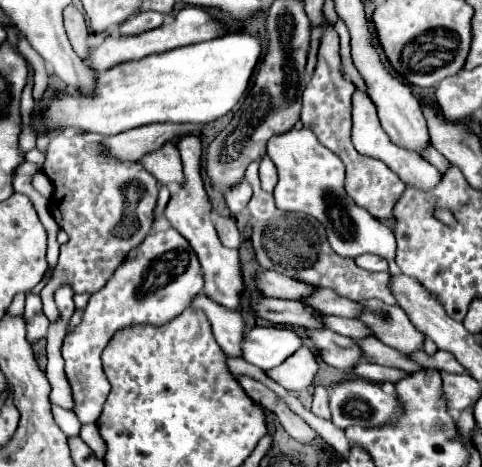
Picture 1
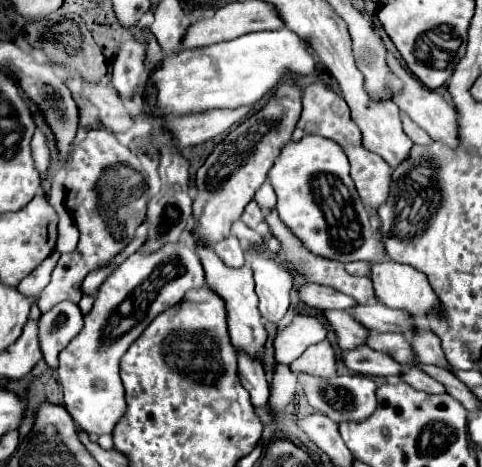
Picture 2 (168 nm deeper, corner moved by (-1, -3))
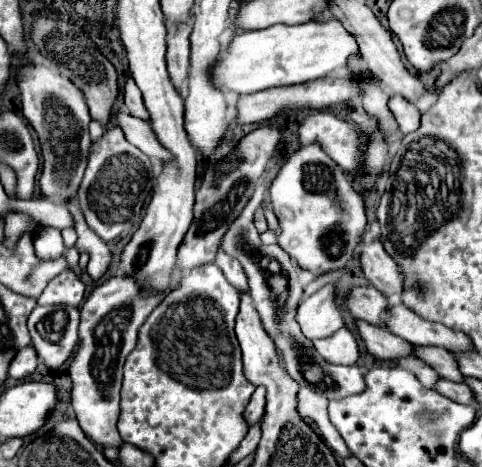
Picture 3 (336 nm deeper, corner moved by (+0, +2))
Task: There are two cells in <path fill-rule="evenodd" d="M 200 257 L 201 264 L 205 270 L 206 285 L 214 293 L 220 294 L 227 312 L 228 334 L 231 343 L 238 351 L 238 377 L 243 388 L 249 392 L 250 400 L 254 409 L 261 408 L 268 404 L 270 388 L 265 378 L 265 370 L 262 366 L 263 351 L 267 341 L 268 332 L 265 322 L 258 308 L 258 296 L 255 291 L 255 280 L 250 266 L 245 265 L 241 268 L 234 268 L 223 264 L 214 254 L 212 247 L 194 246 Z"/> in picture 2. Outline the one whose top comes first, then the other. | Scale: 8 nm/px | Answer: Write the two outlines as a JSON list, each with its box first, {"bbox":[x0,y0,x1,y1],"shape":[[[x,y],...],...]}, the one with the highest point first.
[{"bbox":[194,246,268,363],"shape":[[[194,246],[200,257],[201,264],[205,270],[206,285],[214,293],[220,294],[227,312],[228,334],[231,343],[236,351],[243,351],[256,361],[263,363],[262,356],[265,351],[268,332],[265,328],[265,322],[258,308],[258,296],[255,291],[255,280],[250,266],[245,265],[241,268],[234,268],[223,264],[214,254],[212,247]]]},{"bbox":[238,351,270,409],"shape":[[[238,351],[238,377],[243,388],[249,392],[254,409],[268,404],[270,397],[269,383],[263,369],[260,362]]]}]

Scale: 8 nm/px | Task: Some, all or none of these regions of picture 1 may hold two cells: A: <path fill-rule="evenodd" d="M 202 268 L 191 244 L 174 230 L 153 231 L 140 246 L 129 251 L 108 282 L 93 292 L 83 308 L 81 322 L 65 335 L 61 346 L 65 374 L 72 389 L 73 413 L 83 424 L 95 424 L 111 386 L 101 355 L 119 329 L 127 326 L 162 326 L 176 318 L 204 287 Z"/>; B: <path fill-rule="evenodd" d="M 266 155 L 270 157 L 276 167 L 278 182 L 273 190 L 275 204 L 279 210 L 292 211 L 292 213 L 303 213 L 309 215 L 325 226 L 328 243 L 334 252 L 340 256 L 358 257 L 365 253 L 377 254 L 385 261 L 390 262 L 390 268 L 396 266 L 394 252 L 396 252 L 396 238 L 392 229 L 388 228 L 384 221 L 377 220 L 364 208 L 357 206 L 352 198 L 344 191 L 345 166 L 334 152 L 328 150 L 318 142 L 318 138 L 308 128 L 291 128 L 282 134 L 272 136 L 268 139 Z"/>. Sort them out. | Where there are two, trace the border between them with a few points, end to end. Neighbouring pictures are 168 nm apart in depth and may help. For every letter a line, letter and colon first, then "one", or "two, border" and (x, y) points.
A: one
B: one

